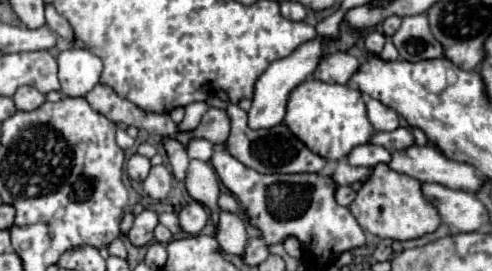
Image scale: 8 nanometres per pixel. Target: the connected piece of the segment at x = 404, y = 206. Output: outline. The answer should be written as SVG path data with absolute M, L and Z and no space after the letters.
M388 164L374 166L370 180L362 184L362 188L356 194L356 200L348 208L352 216L358 220L358 224L364 230L376 234L378 238L410 240L434 232L442 222L438 212L424 200L420 192L420 182L406 174L398 174L390 170Z

